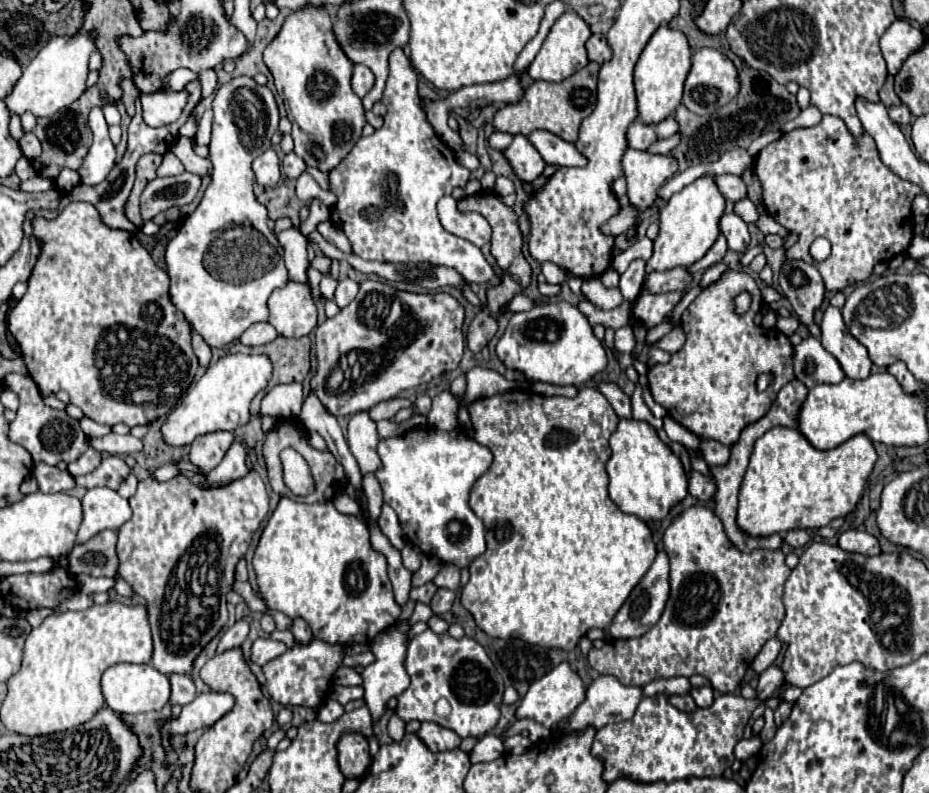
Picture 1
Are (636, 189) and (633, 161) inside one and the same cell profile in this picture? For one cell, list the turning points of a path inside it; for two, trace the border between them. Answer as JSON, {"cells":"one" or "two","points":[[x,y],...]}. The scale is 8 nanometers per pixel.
{"cells":"one","points":[[637,174]]}

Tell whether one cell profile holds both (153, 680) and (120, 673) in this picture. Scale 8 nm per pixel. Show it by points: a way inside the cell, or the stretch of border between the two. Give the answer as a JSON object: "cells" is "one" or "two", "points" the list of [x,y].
{"cells":"one","points":[[138,678]]}

